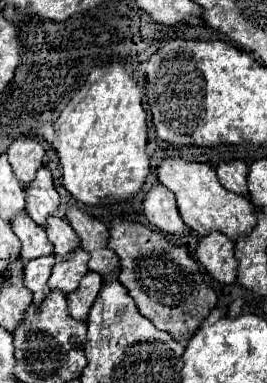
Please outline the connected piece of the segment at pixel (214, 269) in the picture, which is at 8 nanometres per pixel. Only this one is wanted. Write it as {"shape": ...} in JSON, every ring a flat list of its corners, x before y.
{"shape":[[211,231,197,243,197,257,203,267,221,283,233,283,237,277,235,243,219,231]]}

